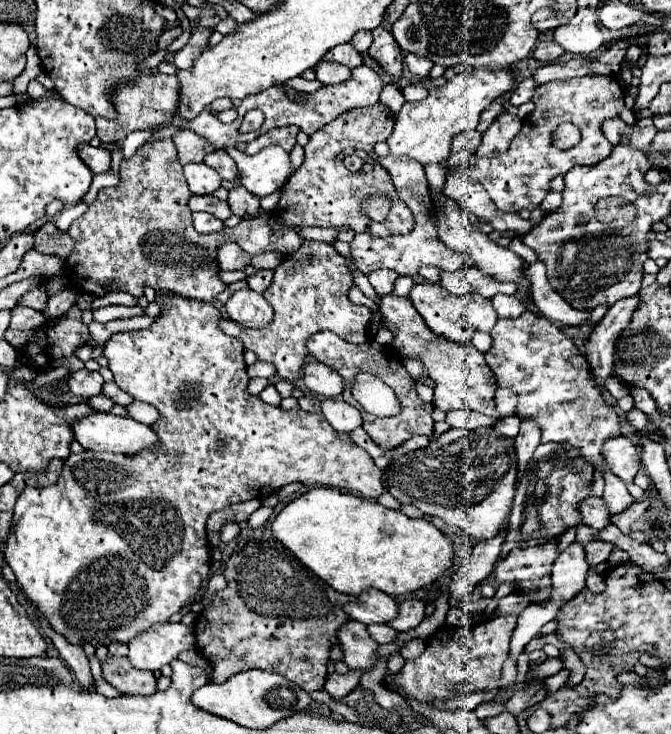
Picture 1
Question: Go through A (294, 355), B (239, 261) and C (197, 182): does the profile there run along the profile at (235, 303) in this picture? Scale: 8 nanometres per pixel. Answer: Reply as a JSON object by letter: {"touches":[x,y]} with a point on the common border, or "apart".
{"A":{"touches":[257,328]},"B":"apart","C":"apart"}

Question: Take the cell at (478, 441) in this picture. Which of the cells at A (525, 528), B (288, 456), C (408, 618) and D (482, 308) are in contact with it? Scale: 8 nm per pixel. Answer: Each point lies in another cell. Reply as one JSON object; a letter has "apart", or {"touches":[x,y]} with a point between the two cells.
{"A":{"touches":[512,502]},"B":{"touches":[382,482]},"C":"apart","D":"apart"}

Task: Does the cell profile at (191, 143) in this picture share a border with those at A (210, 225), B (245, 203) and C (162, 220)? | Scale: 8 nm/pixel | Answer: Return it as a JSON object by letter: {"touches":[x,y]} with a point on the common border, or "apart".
{"A":"apart","B":"apart","C":{"touches":[176,152]}}

